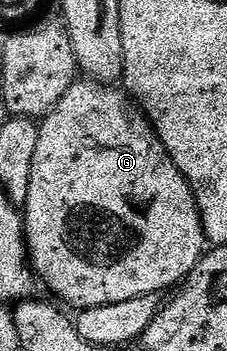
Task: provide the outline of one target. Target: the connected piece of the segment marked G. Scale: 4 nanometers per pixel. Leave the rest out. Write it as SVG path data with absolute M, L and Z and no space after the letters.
M95 82L72 84L70 90L66 90L66 94L62 94L60 101L43 117L39 130L38 150L34 150L34 166L30 176L30 194L22 209L22 219L28 259L43 287L45 284L58 299L65 300L75 310L83 310L94 306L110 306L114 302L130 302L130 298L142 298L146 294L164 294L164 291L167 293L175 289L191 274L206 251L200 207L196 204L192 187L186 182L182 170L174 166L166 146L162 146L158 134L149 124L148 117L119 87Z

